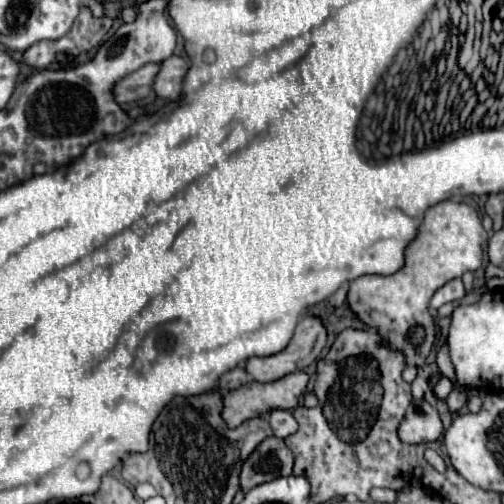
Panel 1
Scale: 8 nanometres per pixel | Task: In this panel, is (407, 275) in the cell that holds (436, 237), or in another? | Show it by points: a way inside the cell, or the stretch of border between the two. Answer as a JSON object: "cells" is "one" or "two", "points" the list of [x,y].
{"cells":"one","points":[[419,253]]}

